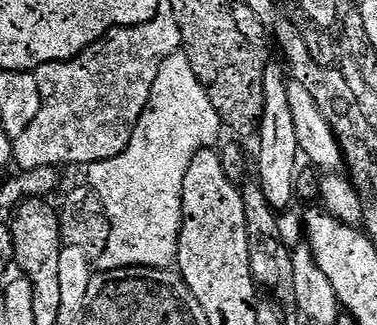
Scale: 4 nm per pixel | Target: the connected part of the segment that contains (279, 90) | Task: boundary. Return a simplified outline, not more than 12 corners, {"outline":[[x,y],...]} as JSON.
{"outline":[[264,67],[258,181],[273,211],[292,202],[301,157],[289,77]]}

